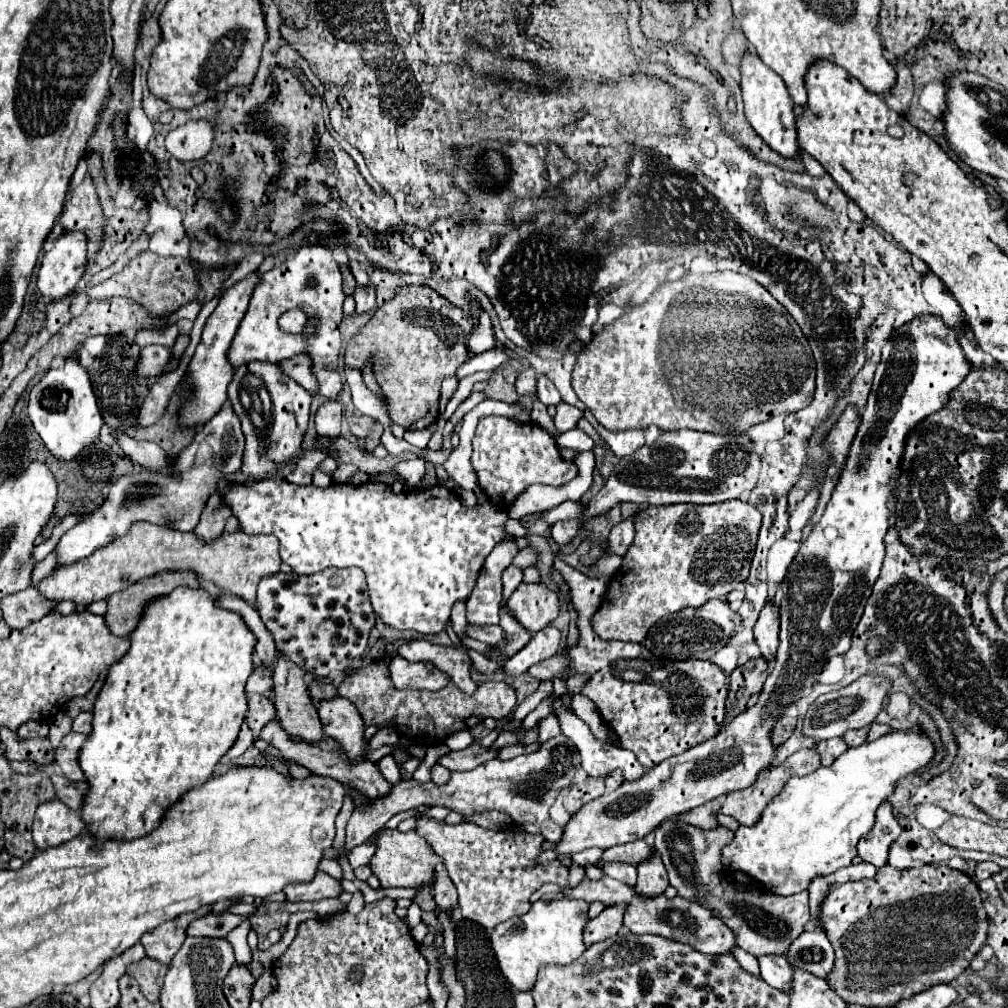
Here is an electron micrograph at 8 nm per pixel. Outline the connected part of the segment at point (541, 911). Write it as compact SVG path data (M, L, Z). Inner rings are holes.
M538 900L524 916L510 918L498 924L492 934L492 950L498 960L500 972L516 992L530 992L536 984L536 972L542 964L570 964L582 956L586 944L582 942L582 930L588 922L588 904L580 900Z

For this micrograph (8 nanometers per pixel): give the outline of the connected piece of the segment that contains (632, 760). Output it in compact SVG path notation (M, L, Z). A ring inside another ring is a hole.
M554 692L548 694L548 700L552 700L552 712L550 712L550 714L554 714L554 716L558 718L558 724L560 724L560 728L562 728L562 734L564 734L566 738L570 738L570 740L574 742L574 746L578 748L580 758L582 758L582 768L584 768L590 776L608 776L608 774L610 774L612 770L616 770L616 768L624 770L624 780L636 780L636 778L640 778L640 776L644 774L642 764L636 760L636 756L634 756L630 750L624 750L624 748L618 748L618 746L612 746L612 744L606 744L606 742L598 740L598 738L592 734L590 726L588 726L584 720L580 720L572 710L568 710L568 706L562 702L562 698L556 698Z

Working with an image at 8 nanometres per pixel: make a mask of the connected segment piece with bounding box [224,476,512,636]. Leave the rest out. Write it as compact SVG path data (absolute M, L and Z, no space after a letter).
M272 476L272 478L266 478L264 482L252 482L252 484L232 484L230 490L224 494L224 502L232 508L234 516L238 518L240 522L240 528L242 532L248 532L248 534L272 534L278 538L280 542L280 556L286 564L292 566L292 570L300 576L304 574L316 574L316 572L322 572L326 568L350 568L350 566L358 566L366 572L368 576L368 596L370 596L370 604L374 608L374 612L378 614L378 618L396 628L396 630L412 630L412 632L418 632L418 634L438 634L446 628L448 620L450 620L450 610L456 602L460 600L468 600L474 586L476 586L476 580L480 576L480 570L484 566L484 560L486 556L500 544L500 542L506 542L506 540L512 540L512 534L506 532L506 520L508 520L508 512L504 506L498 506L496 502L482 502L474 508L466 508L458 496L444 488L444 486L432 486L432 488L426 488L426 490L408 490L408 492L394 492L388 484L384 482L366 482L366 484L358 484L358 486L350 486L350 484L330 484L328 488L316 488L316 486L296 486L296 484L290 484L286 478L282 476Z

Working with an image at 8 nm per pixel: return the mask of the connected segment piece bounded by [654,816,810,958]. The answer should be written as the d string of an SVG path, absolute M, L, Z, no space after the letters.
M676 818L664 820L654 830L654 848L658 850L670 878L670 886L678 890L678 896L686 900L700 902L710 908L716 918L720 918L736 936L736 946L760 958L764 954L784 956L790 944L804 932L810 912L808 912L808 892L800 892L788 898L776 898L774 894L764 894L764 890L736 890L724 878L720 870L720 850L732 842L734 832L724 826L716 830L700 830L688 826Z

